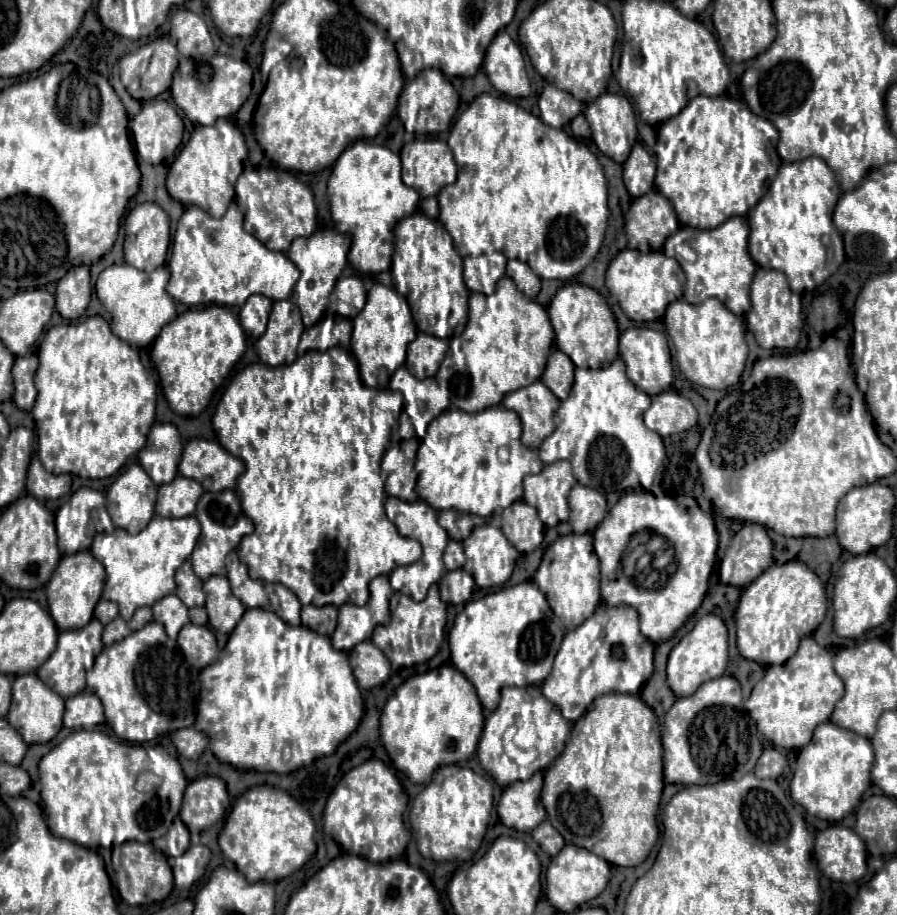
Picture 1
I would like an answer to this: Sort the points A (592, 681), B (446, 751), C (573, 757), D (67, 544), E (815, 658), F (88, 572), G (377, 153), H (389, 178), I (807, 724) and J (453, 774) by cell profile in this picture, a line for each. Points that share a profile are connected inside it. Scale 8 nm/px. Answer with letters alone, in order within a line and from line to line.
A
B
C
D
E I
F
G H
J

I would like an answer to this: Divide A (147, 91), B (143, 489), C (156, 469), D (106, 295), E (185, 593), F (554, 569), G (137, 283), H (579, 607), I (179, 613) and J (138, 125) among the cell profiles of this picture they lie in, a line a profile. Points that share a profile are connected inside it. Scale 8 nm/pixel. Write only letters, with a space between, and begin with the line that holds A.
A
B
C
D G
E
F H
I
J

